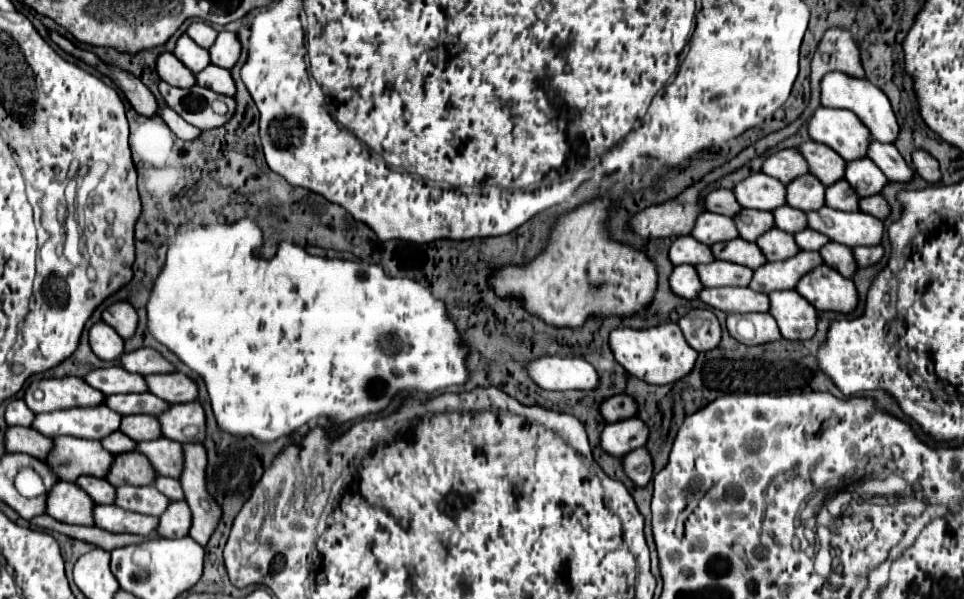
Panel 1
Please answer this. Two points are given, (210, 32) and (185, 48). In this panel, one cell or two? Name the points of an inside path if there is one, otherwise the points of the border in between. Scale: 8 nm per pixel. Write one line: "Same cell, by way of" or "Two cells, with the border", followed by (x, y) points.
Two cells, with the border (187, 33), (200, 47), (209, 50)

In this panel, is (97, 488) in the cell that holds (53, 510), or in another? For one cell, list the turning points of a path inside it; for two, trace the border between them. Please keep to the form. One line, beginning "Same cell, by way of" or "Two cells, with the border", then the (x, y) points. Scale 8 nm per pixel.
Two cells, with the border (76, 482), (97, 504)

